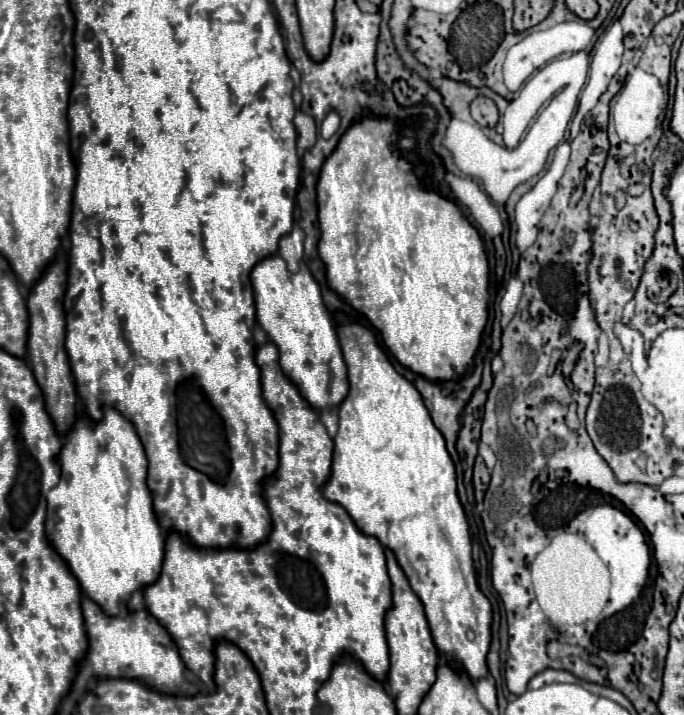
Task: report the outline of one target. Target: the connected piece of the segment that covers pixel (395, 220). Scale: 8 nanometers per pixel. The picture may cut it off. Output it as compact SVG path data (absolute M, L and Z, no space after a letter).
M370 117L364 121L354 123L340 139L338 147L334 153L326 159L320 171L320 181L318 181L318 219L320 219L320 243L318 251L322 261L326 263L326 277L328 285L342 295L356 311L366 315L366 319L380 331L384 345L390 349L390 353L406 367L410 367L414 373L424 375L426 379L452 379L456 371L464 371L464 367L472 367L472 357L478 351L482 331L488 321L488 259L484 253L482 239L478 231L470 225L470 221L460 215L460 209L450 201L444 199L442 195L424 189L422 181L416 175L416 169L412 167L410 157L402 157L400 153L412 151L416 147L414 141L414 131L404 129L398 133L398 125L392 119L378 119Z

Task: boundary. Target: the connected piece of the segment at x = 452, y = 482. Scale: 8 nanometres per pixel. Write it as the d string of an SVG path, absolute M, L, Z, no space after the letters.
M334 313L334 321L348 367L350 389L344 401L338 405L340 429L334 437L330 477L322 487L322 493L326 499L342 505L364 535L376 537L384 547L394 551L402 571L410 581L410 587L426 609L438 651L442 655L452 655L452 663L464 669L470 679L476 681L486 677L492 605L480 593L476 583L468 521L456 495L456 471L446 451L444 437L434 427L420 393L394 369L378 345L376 335L368 327L348 319L344 313Z

